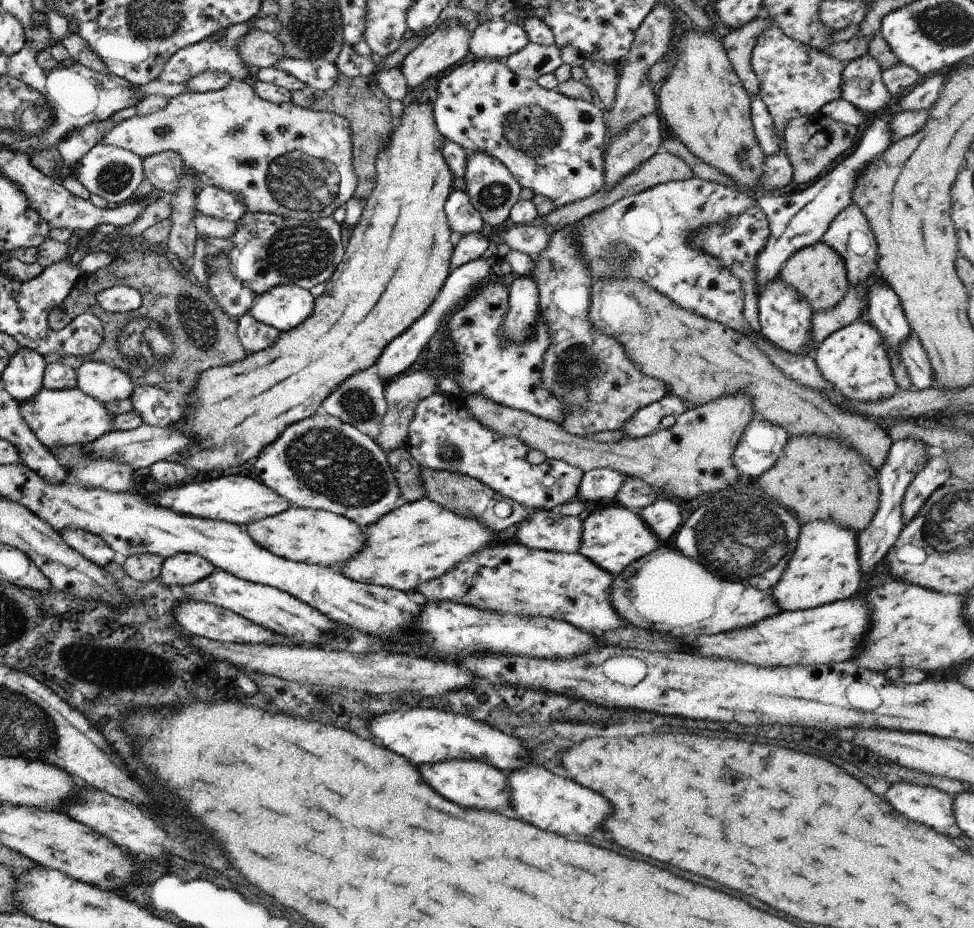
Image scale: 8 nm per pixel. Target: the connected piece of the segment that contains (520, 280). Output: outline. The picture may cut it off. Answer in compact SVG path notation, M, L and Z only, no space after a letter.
M531 275L515 278L509 287L509 309L503 320L503 339L526 340L532 333L541 312L539 288Z

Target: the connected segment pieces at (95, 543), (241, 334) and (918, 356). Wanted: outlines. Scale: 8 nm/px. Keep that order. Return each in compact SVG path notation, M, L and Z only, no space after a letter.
M65 528L60 534L68 546L103 568L119 559L108 543L95 534L73 528Z
M250 313L238 318L237 323L238 338L248 355L264 350L281 334L273 326L256 320Z
M914 332L907 336L902 346L899 346L899 355L906 365L909 377L916 390L935 386L929 356Z

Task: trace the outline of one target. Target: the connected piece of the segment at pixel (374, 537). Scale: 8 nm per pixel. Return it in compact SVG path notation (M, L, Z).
M424 496L420 500L412 501L411 503L405 502L402 506L400 506L400 508L387 512L382 518L374 522L374 524L369 524L368 526L366 526L366 528L363 530L363 540L365 541L365 543L362 545L362 548L357 553L354 553L349 559L341 562L339 566L335 567L335 569L340 571L346 578L359 583L380 585L383 587L388 587L404 592L411 591L412 594L412 591L416 590L419 584L442 576L449 568L455 567L456 563L459 563L462 559L470 556L473 552L484 548L486 545L488 545L489 542L490 544L496 543L496 537L497 533L491 531L480 521L477 521L474 518L458 516L456 513L450 512L447 508L444 508L442 505L436 504L434 501L431 501L430 499L426 498L426 496Z

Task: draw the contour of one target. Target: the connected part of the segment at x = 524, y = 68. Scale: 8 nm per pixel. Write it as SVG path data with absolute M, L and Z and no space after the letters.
M529 42L522 50L511 54L503 61L515 75L536 81L542 74L548 74L549 72L554 73L562 64L562 55L560 54L560 49L556 45L547 47L539 45L538 43Z

